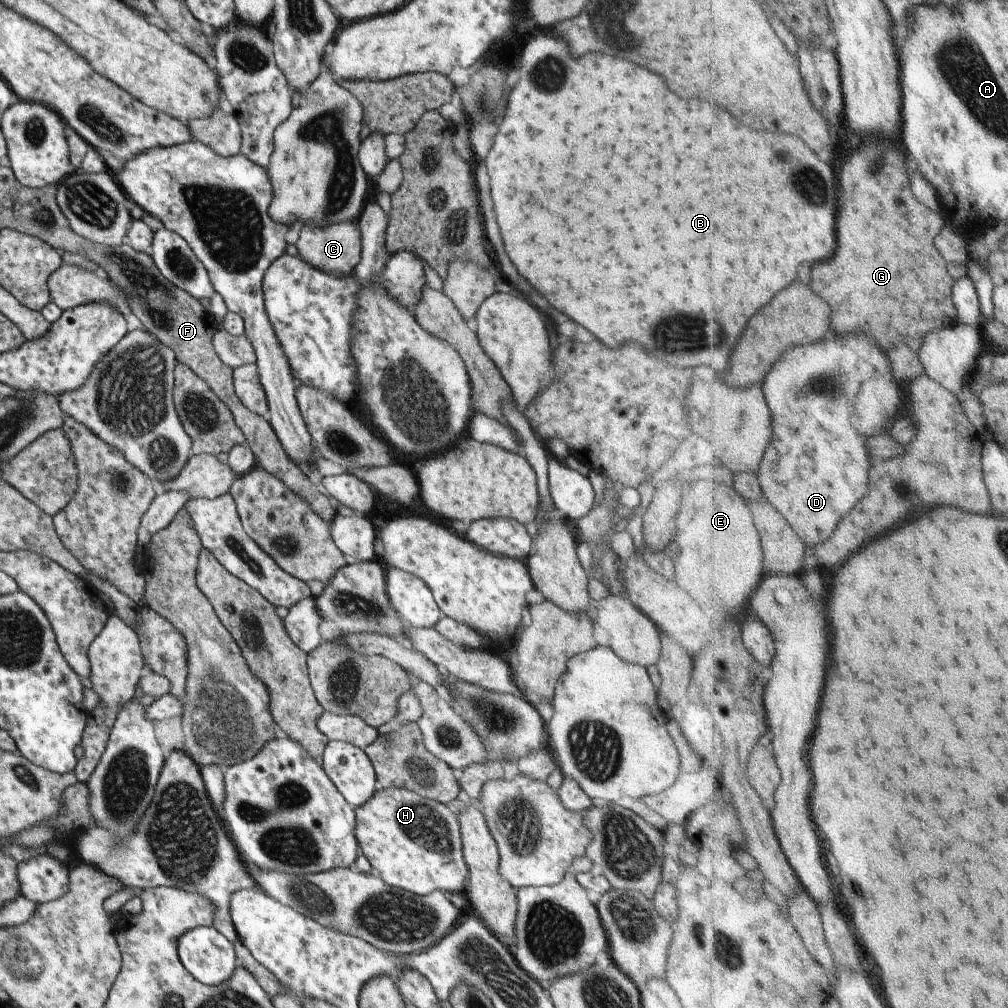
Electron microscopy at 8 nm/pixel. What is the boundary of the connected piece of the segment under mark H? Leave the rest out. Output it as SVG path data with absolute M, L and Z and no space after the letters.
M403 787L375 790L369 800L354 807L356 838L359 852L367 859L380 879L413 895L428 895L433 891L463 893L467 867L462 859L462 840L456 814L443 803L417 795Z

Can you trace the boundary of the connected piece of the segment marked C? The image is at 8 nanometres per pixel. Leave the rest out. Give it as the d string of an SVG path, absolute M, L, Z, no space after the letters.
M345 219L344 221L318 227L315 223L305 223L299 230L295 246L299 251L301 260L317 267L324 273L333 271L352 274L356 264L360 261L360 228L357 219Z

